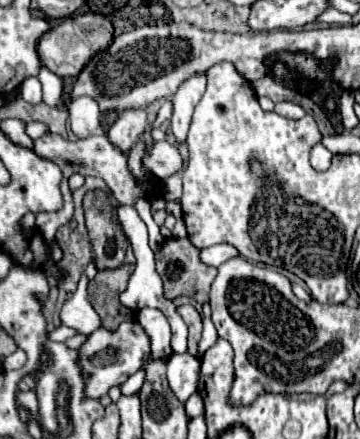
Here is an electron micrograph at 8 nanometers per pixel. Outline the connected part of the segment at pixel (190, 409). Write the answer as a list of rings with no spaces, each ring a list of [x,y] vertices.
[[[192,394],[192,398],[186,402],[186,414],[188,414],[190,418],[204,414],[204,404],[202,404],[200,394]]]

